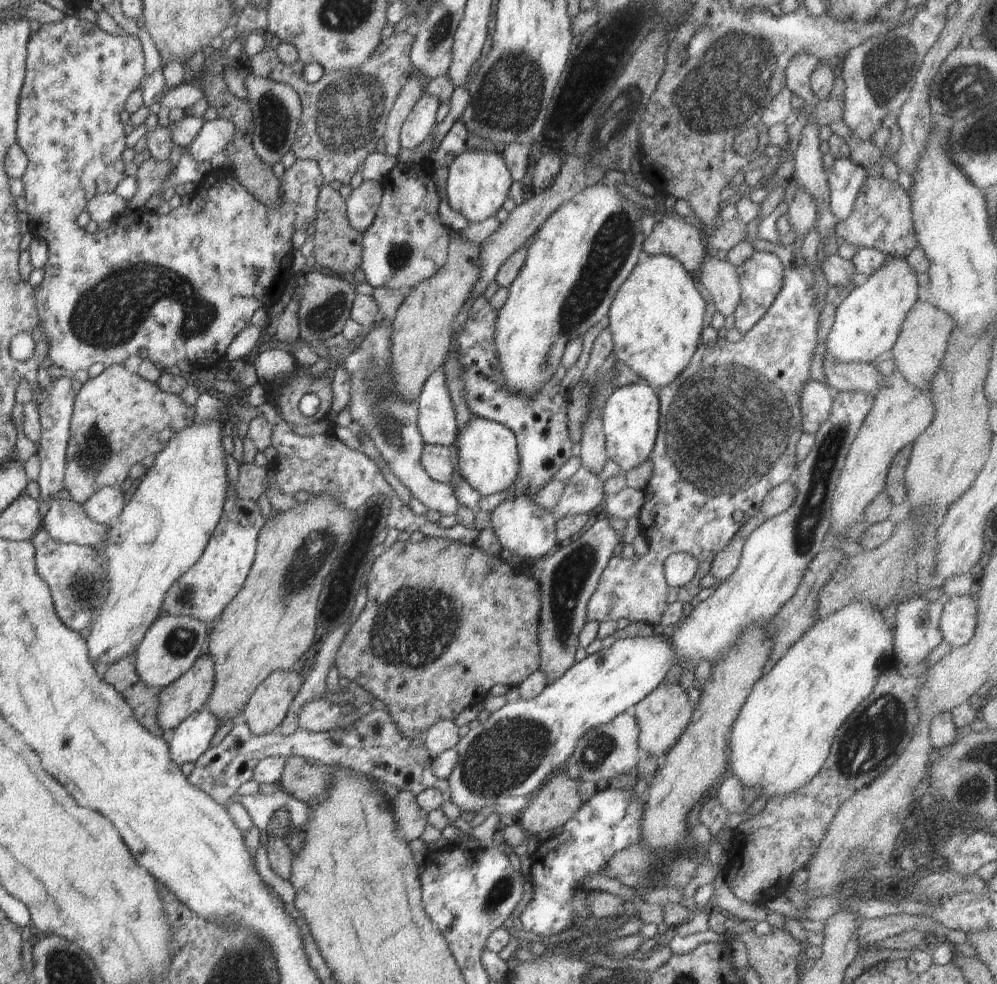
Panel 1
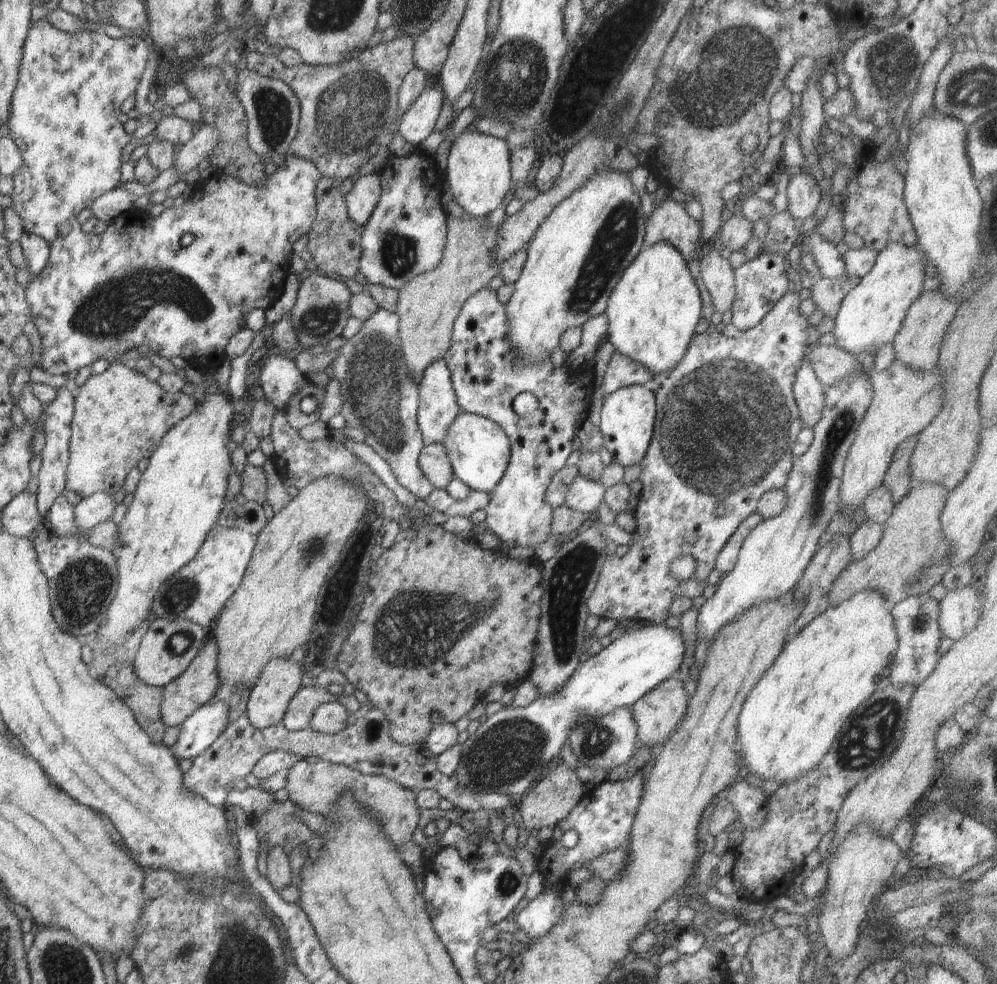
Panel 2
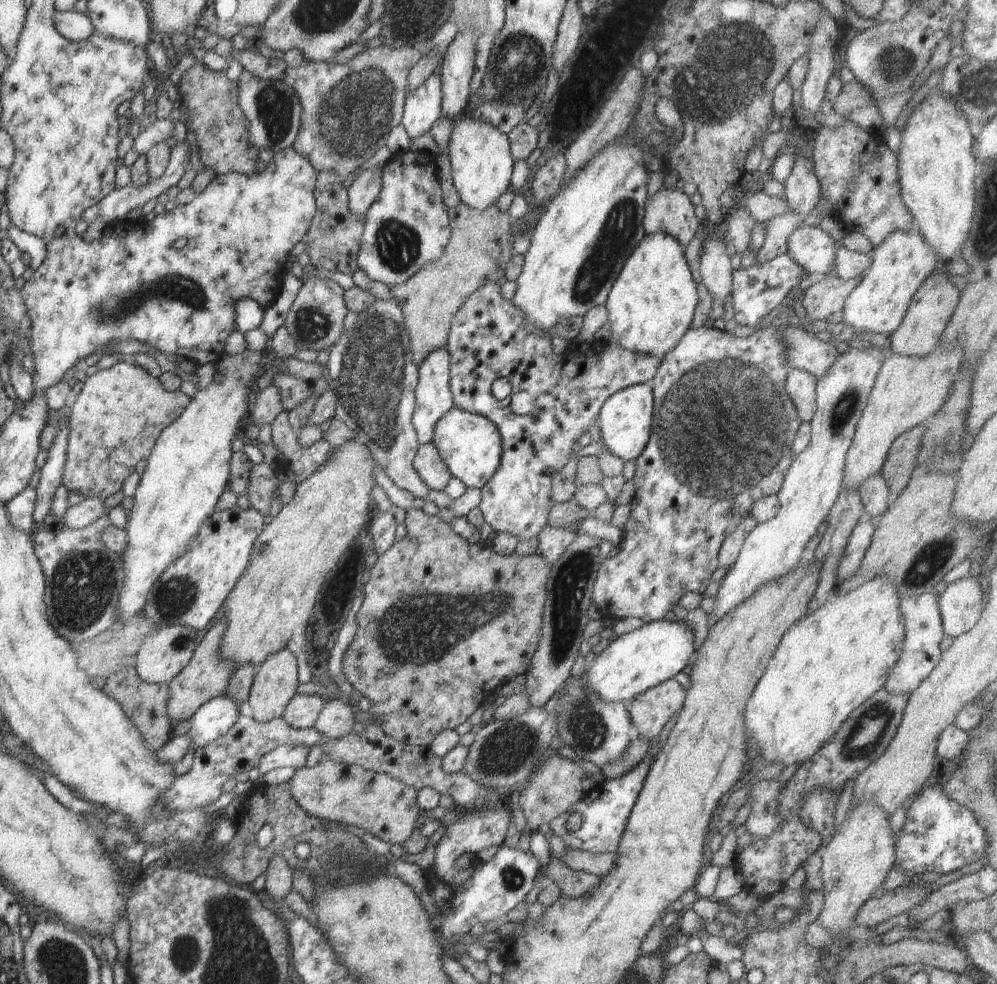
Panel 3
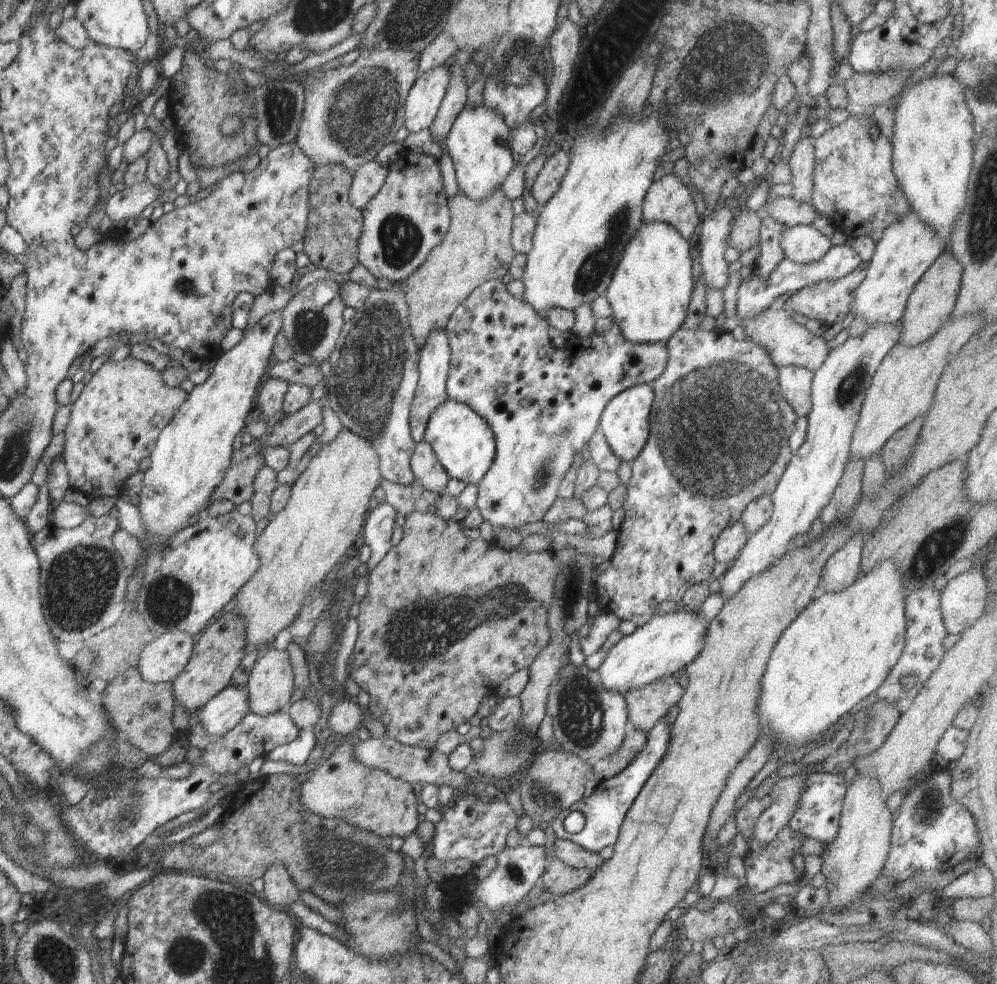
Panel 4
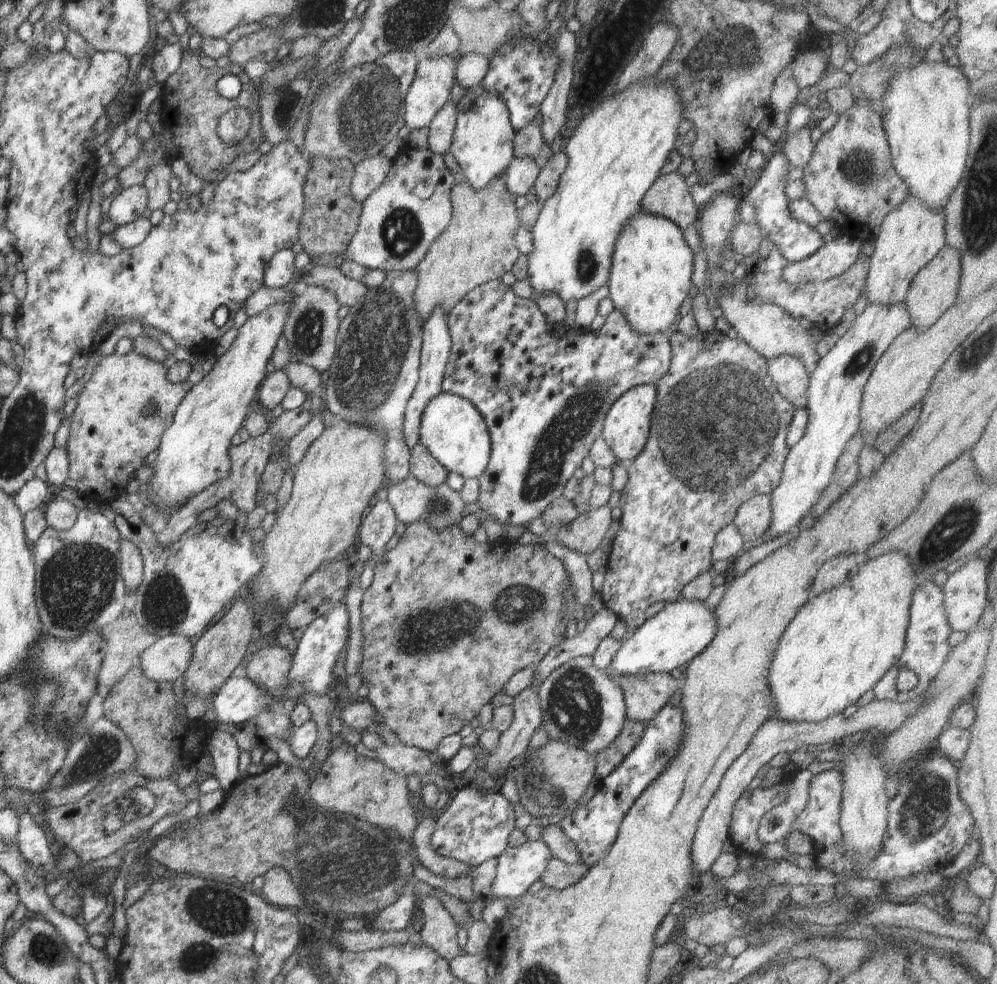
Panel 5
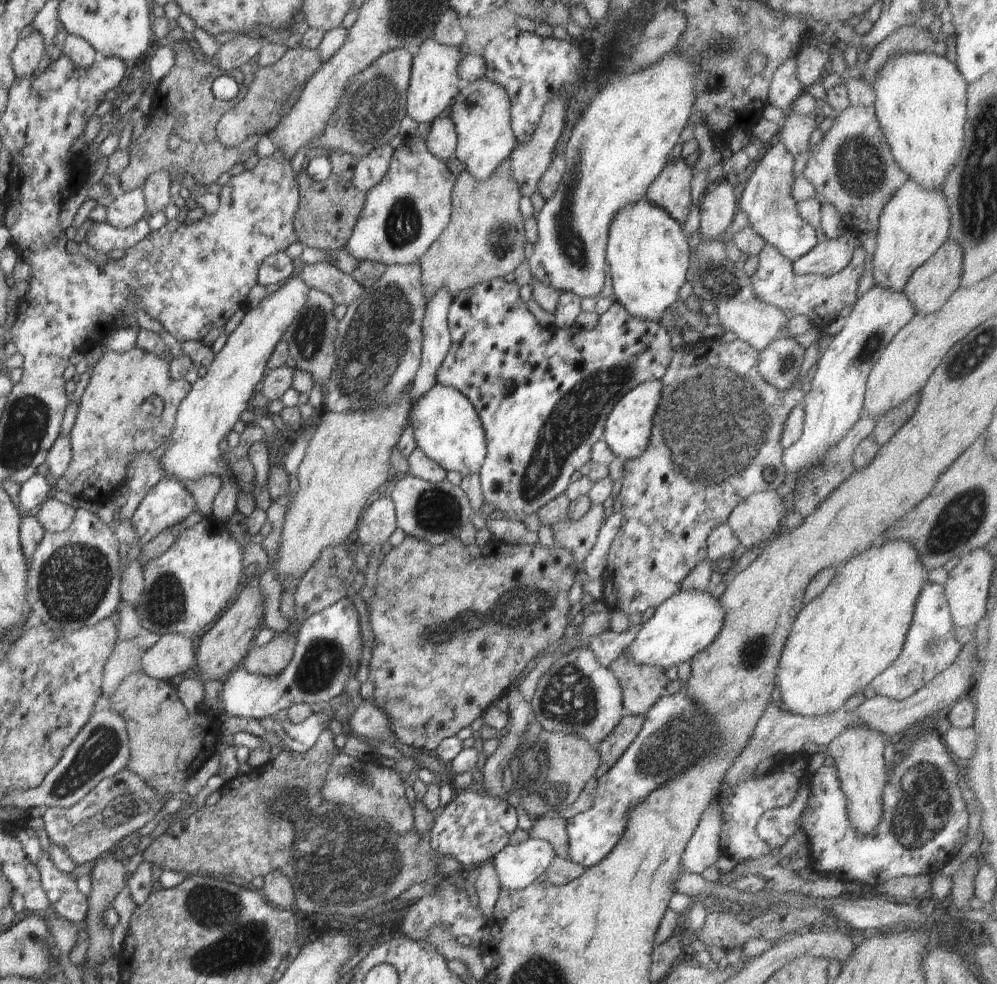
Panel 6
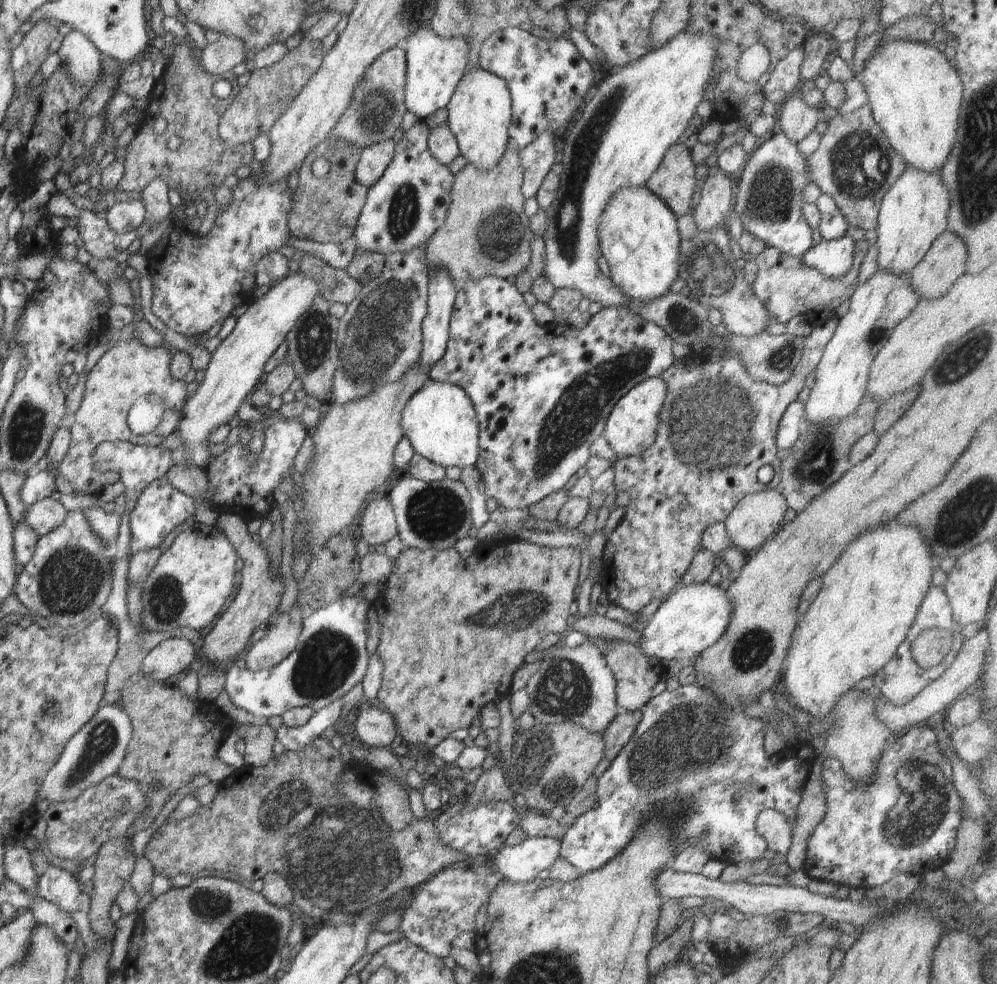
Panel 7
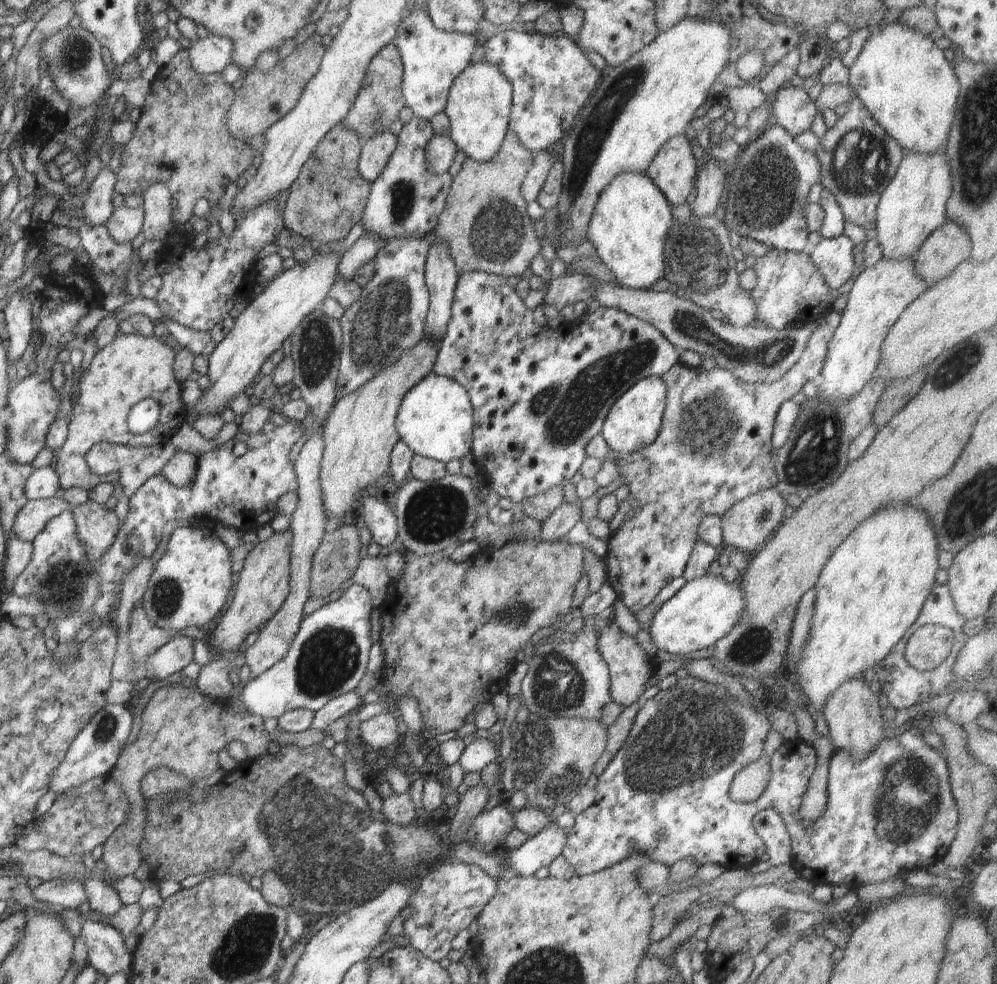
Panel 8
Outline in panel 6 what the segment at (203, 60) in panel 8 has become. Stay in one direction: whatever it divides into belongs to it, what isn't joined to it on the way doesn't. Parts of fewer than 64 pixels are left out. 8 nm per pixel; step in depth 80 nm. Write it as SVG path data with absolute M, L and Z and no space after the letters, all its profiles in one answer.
M248 34L236 35L229 43L220 44L212 64L221 68L225 73L240 69L247 62L254 62L262 44L266 43L262 37Z

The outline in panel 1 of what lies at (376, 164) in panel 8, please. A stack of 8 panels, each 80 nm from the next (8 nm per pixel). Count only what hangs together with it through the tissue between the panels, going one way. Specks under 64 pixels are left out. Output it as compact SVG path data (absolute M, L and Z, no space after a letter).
M366 179L356 185L345 200L349 223L361 234L372 224L383 193L382 183Z

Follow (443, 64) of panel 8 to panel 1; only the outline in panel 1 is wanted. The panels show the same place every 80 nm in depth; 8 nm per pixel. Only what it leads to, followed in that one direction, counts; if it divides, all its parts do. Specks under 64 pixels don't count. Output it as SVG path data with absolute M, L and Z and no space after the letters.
M426 92L415 102L401 126L399 143L402 148L418 148L433 136L439 105L437 98Z

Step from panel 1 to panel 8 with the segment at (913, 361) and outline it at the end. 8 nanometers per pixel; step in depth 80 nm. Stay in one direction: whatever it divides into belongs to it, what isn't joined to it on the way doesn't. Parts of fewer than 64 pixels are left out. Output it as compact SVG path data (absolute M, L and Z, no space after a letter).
M946 220L940 225L940 228L934 230L928 235L928 238L920 245L919 251L915 252L915 271L916 274L927 282L930 287L936 281L949 275L952 268L956 268L962 260L970 256L972 244L970 244L969 234L958 223Z

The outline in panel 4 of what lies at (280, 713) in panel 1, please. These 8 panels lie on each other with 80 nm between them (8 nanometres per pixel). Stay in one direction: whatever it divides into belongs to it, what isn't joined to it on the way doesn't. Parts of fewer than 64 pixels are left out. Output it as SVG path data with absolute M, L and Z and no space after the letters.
M268 647L262 652L247 683L250 712L271 715L282 711L295 689L291 658L286 649Z

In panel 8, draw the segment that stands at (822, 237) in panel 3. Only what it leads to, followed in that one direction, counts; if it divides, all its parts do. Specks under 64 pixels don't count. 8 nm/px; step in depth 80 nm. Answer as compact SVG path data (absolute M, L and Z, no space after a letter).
M775 122L756 140L742 146L739 150L739 157L729 168L729 183L726 186L719 220L722 220L729 231L732 229L737 232L738 236L767 244L772 249L805 251L809 234L806 218L806 205L809 203L808 193L812 184L820 184L820 180L818 180L820 168L821 164L815 151L801 147L781 124Z

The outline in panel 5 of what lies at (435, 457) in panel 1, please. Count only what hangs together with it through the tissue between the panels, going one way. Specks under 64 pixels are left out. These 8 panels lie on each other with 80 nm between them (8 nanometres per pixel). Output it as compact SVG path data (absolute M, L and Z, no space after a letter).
M420 443L411 448L409 472L416 480L427 484L429 487L446 483L449 475L446 468Z

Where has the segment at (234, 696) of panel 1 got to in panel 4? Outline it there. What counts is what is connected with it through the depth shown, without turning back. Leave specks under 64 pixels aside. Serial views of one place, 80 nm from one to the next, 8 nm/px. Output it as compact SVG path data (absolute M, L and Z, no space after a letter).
M342 429L340 433L335 436L334 440L326 443L320 442L320 444L319 451L311 458L311 460L309 460L306 470L304 470L298 476L297 480L291 486L291 495L286 506L284 506L280 512L276 513L276 517L269 522L268 526L264 528L260 536L258 536L256 539L255 551L259 556L258 570L254 573L254 576L252 576L252 578L239 590L236 598L236 600L238 600L236 610L240 613L240 616L245 622L245 646L252 644L252 646L255 646L254 649L260 647L264 651L268 647L272 646L273 641L281 630L284 630L286 627L289 628L293 624L293 620L299 613L301 604L303 603L304 598L309 595L311 588L318 583L322 583L326 576L332 575L334 572L336 572L337 568L346 557L346 550L357 545L356 536L361 533L360 530L362 530L362 526L364 526L365 518L370 512L368 510L370 498L372 498L373 492L380 488L379 484L381 483L382 476L379 469L379 458L376 454L375 448L372 448L372 445L369 443L369 440L366 437L361 437L359 434L356 434L351 430Z

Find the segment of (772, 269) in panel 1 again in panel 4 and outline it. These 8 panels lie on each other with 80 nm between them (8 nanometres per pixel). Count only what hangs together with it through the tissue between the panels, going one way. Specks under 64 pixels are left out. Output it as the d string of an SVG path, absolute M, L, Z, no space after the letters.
M847 243L830 247L829 251L825 252L819 261L810 264L795 263L784 258L769 277L760 277L756 274L751 280L742 281L737 291L736 314L738 314L738 317L752 318L772 305L781 303L788 294L809 288L814 283L821 283L823 280L833 281L849 275L860 266L862 261L860 255Z

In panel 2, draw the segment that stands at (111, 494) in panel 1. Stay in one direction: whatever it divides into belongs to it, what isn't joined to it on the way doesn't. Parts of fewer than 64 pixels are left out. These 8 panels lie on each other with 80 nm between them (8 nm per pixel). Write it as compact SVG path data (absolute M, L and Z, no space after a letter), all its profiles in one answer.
M96 493L83 498L73 508L75 523L82 530L91 529L93 526L111 518L115 503L113 496L106 493Z

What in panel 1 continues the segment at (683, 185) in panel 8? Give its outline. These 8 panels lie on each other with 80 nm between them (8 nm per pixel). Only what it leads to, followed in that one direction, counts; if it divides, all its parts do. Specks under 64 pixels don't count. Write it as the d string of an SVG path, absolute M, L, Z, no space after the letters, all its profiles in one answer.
M678 213L664 215L658 223L653 226L653 231L643 240L643 252L648 255L666 253L673 256L692 276L699 270L704 258L709 256L709 251L704 244L703 230L684 220Z

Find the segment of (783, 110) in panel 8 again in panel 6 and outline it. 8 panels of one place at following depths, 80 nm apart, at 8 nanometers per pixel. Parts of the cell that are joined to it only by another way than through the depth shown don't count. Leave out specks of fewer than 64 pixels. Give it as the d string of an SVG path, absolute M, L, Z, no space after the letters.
M790 112L784 117L780 127L779 139L795 158L800 152L806 151L808 139L817 128L814 121L815 113L811 115L801 115Z

